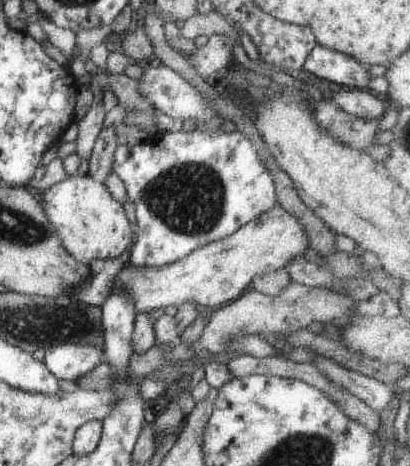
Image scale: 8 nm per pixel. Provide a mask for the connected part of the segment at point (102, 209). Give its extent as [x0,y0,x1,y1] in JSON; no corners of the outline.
[37,173,132,264]

